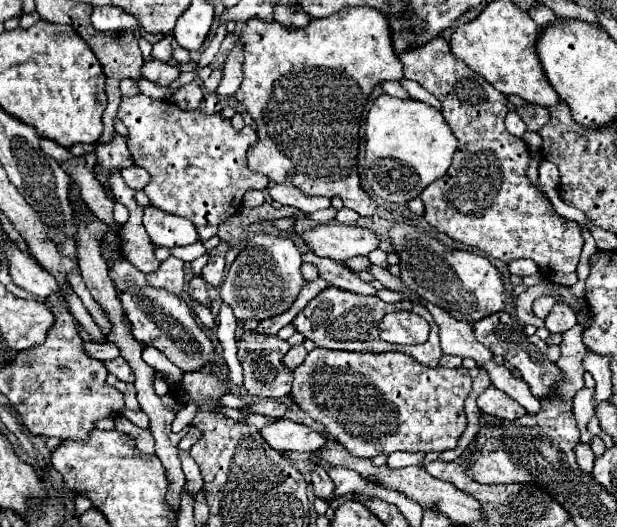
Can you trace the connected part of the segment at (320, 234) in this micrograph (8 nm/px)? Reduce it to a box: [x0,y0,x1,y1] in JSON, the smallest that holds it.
[300,207,378,263]

